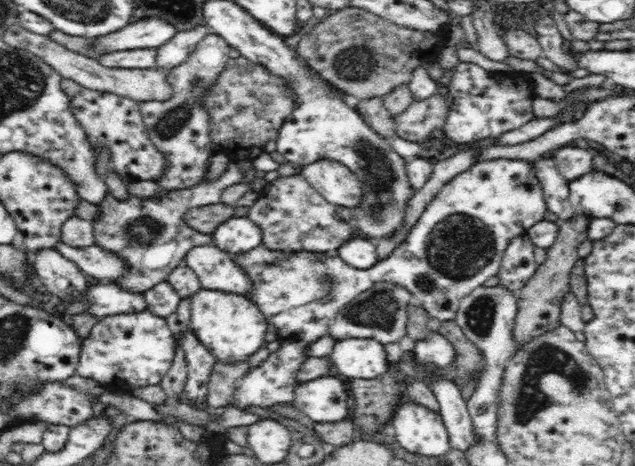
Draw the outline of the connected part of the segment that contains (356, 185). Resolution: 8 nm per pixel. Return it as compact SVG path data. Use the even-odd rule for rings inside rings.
M321 158L317 162L300 166L298 172L327 202L336 207L346 206L353 209L361 200L361 182L342 162Z

